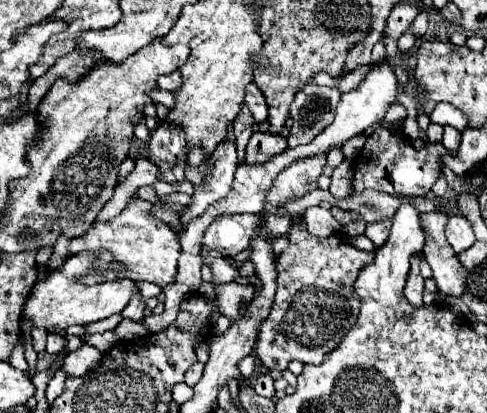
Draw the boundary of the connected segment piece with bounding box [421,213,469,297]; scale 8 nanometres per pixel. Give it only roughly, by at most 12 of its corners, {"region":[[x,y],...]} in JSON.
{"region":[[447,213],[421,215],[439,291],[461,297],[469,271],[445,237]]}

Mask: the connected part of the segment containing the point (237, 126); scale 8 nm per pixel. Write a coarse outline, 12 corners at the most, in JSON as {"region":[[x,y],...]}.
{"region":[[243,105],[233,123],[237,159],[245,163],[245,147],[253,135],[251,111]]}

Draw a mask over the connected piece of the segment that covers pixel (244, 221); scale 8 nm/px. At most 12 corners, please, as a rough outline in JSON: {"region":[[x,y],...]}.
{"region":[[221,215],[203,247],[237,255],[249,247],[261,215]]}

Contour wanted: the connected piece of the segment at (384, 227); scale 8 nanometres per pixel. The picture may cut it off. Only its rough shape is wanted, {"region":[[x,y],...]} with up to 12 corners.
{"region":[[389,219],[367,225],[365,235],[377,245],[389,237]]}

